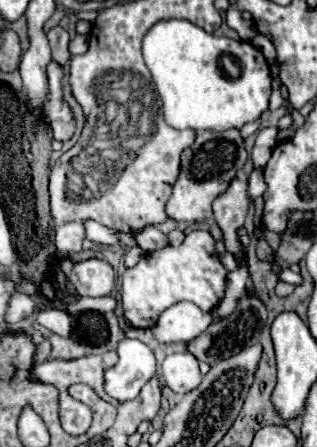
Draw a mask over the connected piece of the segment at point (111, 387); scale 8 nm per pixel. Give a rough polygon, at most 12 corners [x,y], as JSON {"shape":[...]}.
{"shape":[[122,340],[106,370],[114,400],[132,400],[156,372],[152,350]]}

